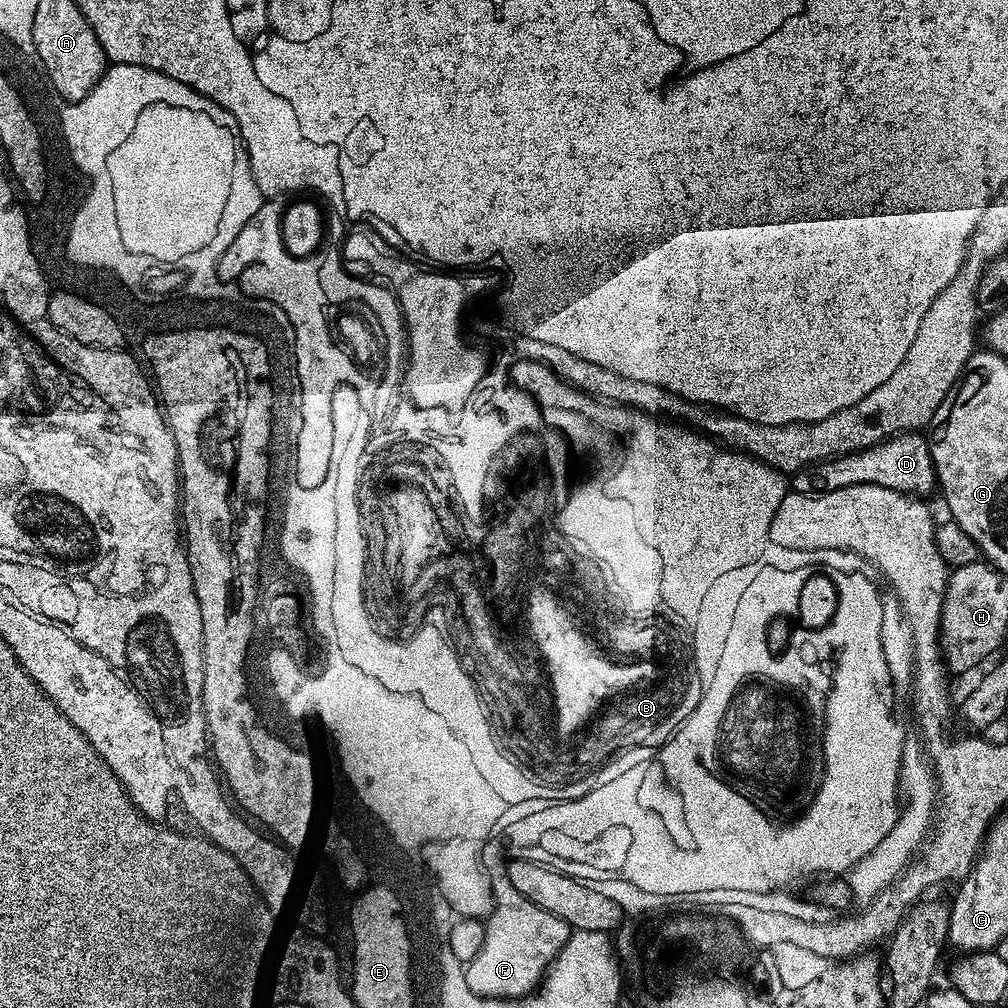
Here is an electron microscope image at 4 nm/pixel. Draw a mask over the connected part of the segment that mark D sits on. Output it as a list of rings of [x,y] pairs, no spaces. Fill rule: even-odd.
[[[919,431],[902,432],[899,436],[889,436],[880,444],[861,452],[850,452],[847,456],[810,464],[800,469],[790,480],[791,491],[807,496],[818,496],[821,492],[833,492],[859,484],[886,486],[895,492],[907,492],[917,498],[927,497],[927,492],[937,487],[936,471],[927,439]]]

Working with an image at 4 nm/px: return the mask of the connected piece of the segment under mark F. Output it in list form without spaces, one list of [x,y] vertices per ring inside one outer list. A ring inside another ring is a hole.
[[[512,887],[500,896],[500,904],[504,906],[498,908],[504,908],[504,912],[512,908],[512,916],[516,916],[516,920],[512,920],[512,924],[516,924],[516,948],[481,947],[479,954],[467,961],[462,978],[470,986],[470,990],[480,996],[519,1000],[522,996],[535,993],[540,987],[544,973],[559,952],[568,945],[574,929],[571,924],[550,914],[546,909],[539,908]]]

